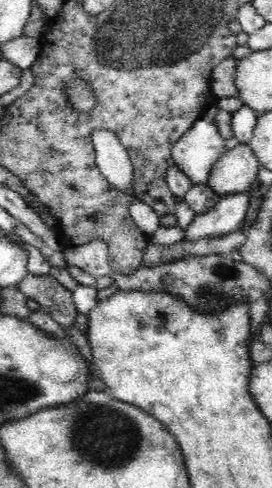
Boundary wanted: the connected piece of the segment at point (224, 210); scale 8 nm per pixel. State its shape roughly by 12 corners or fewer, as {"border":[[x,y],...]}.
{"border":[[250,193],[228,194],[196,214],[186,240],[222,236],[243,226]]}

